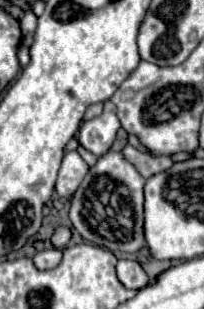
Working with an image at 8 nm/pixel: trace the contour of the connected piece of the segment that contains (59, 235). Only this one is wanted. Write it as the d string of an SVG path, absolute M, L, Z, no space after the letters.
M59 225L59 227L55 229L53 237L51 237L51 243L53 243L53 247L63 250L65 249L70 239L71 229L69 229L69 227L65 227L65 225Z

